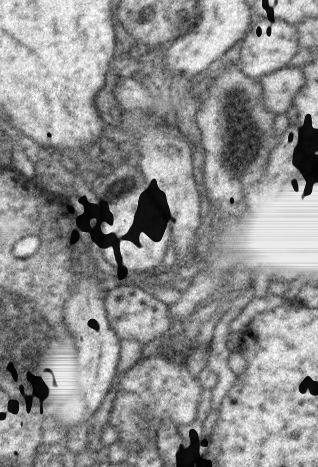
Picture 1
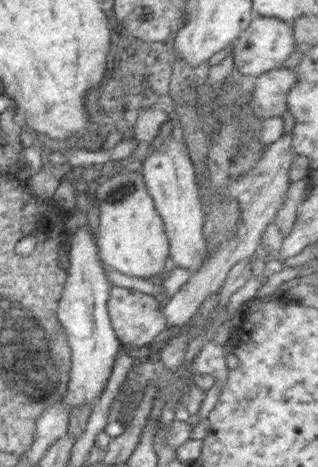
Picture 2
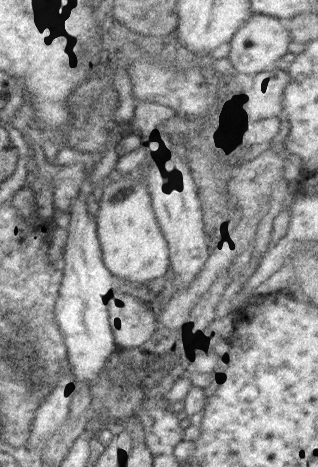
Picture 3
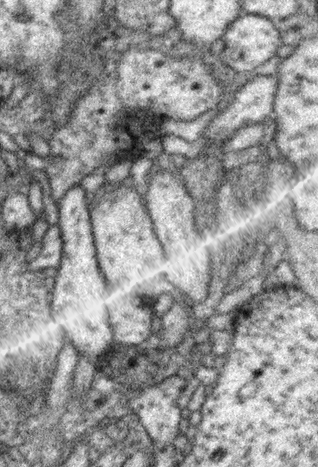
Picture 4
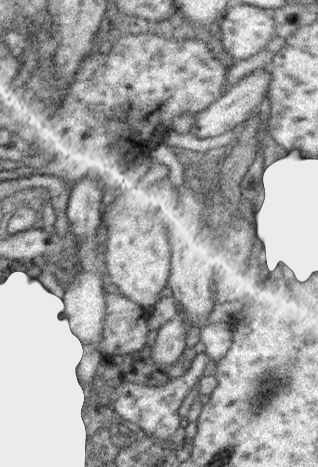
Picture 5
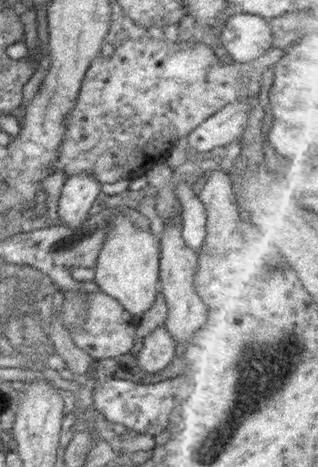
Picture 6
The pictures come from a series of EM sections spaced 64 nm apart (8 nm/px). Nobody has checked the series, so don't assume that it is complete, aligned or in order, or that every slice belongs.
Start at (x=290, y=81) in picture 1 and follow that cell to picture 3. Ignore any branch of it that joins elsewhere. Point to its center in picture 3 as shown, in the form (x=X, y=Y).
(x=265, y=100)

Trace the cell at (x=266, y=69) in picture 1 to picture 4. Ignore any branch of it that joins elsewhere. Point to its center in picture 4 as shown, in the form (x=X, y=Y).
(x=251, y=41)

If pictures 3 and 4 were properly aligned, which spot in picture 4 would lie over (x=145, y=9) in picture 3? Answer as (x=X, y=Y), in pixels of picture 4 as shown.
(x=140, y=12)

